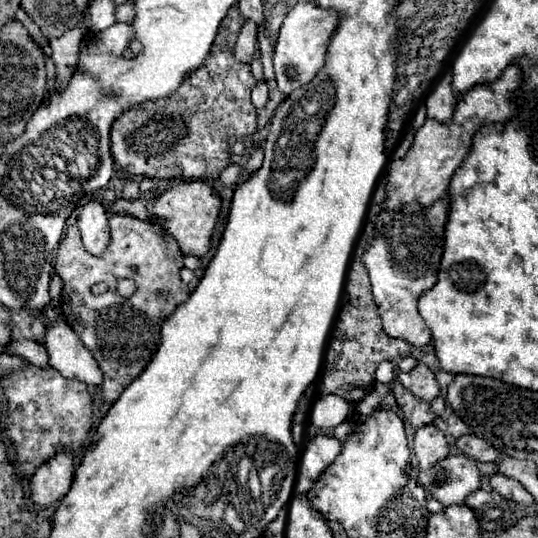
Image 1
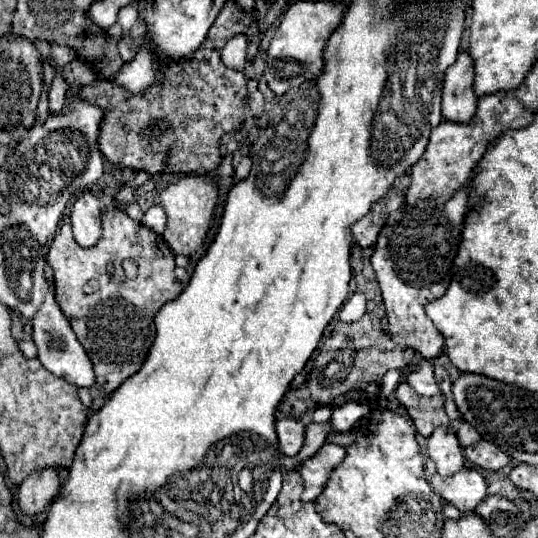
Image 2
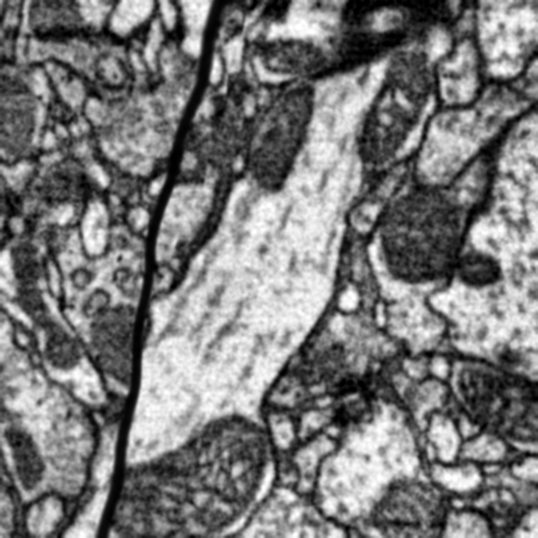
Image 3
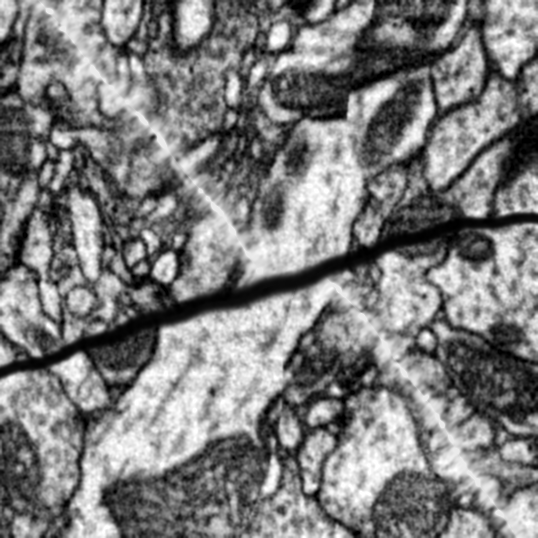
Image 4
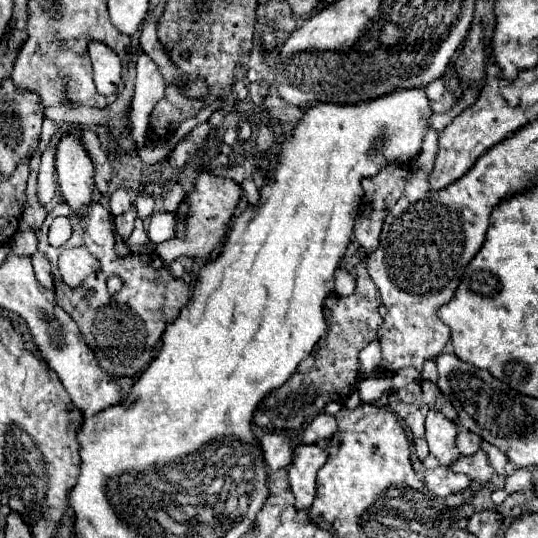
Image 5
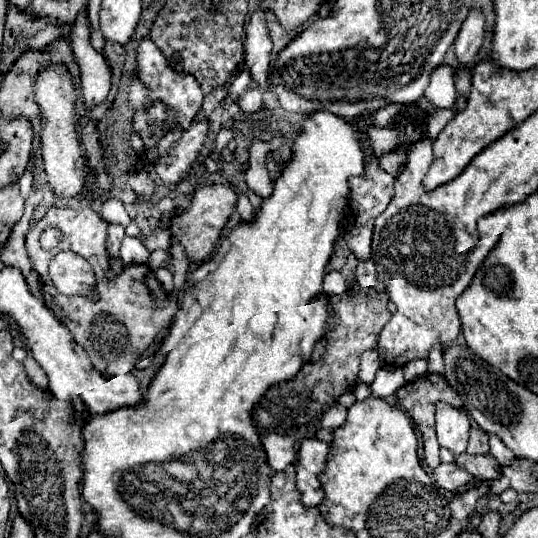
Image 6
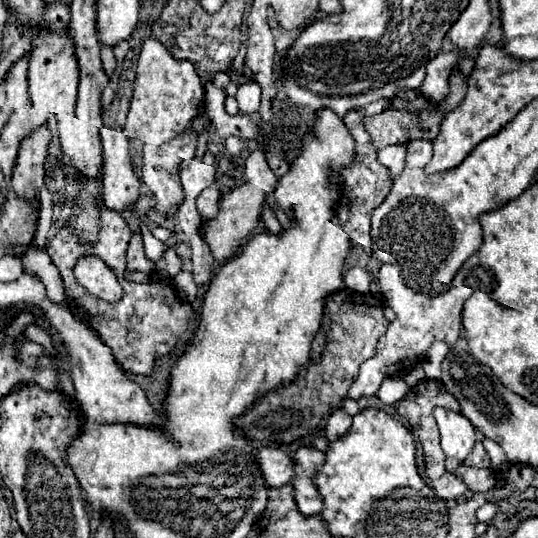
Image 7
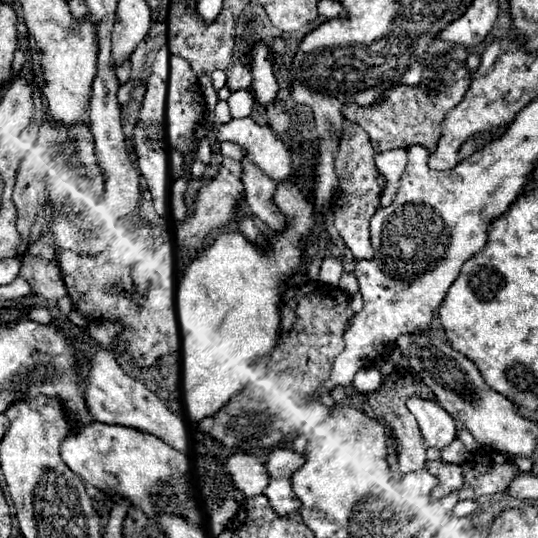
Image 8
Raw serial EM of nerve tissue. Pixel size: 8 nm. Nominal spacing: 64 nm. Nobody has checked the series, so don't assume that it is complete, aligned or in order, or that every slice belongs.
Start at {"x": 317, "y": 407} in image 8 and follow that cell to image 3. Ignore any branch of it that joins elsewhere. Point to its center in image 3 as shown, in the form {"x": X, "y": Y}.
{"x": 310, "y": 424}

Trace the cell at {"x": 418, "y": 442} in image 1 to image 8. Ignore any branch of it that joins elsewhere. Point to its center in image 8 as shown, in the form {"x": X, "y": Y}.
{"x": 438, "y": 427}

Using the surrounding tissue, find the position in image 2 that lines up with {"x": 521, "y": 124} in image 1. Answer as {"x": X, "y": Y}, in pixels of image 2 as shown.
{"x": 533, "y": 128}

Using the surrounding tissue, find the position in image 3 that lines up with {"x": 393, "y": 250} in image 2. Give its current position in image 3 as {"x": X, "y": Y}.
{"x": 390, "y": 239}

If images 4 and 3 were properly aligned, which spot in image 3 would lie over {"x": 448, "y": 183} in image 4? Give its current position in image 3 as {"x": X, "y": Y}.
{"x": 446, "y": 177}

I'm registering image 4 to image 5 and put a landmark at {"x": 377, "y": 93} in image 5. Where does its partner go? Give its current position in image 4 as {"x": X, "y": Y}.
{"x": 377, "y": 86}

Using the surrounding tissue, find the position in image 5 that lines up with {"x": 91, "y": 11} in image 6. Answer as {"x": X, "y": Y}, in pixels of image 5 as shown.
{"x": 101, "y": 6}

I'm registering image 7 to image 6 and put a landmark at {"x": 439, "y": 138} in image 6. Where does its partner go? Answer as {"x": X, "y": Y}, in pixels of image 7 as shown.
{"x": 437, "y": 129}

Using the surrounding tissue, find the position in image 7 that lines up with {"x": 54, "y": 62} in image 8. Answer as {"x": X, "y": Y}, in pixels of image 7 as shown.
{"x": 42, "y": 63}

